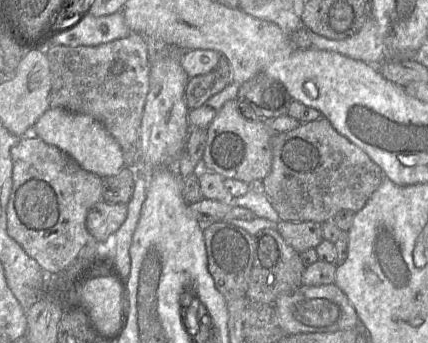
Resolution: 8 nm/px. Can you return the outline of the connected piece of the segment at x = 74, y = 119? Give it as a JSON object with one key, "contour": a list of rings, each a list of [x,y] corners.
{"contour":[[[49,108],[35,123],[32,134],[62,150],[84,170],[101,178],[116,175],[125,167],[120,144],[103,124],[90,115],[72,113],[60,108]]]}

